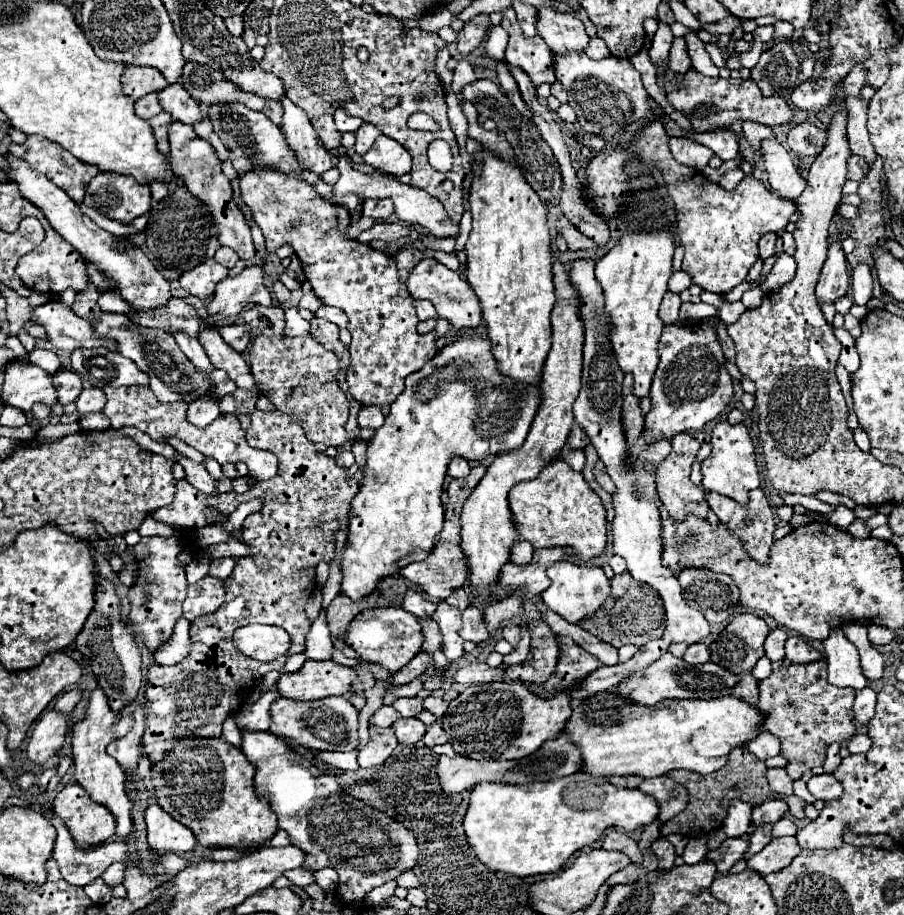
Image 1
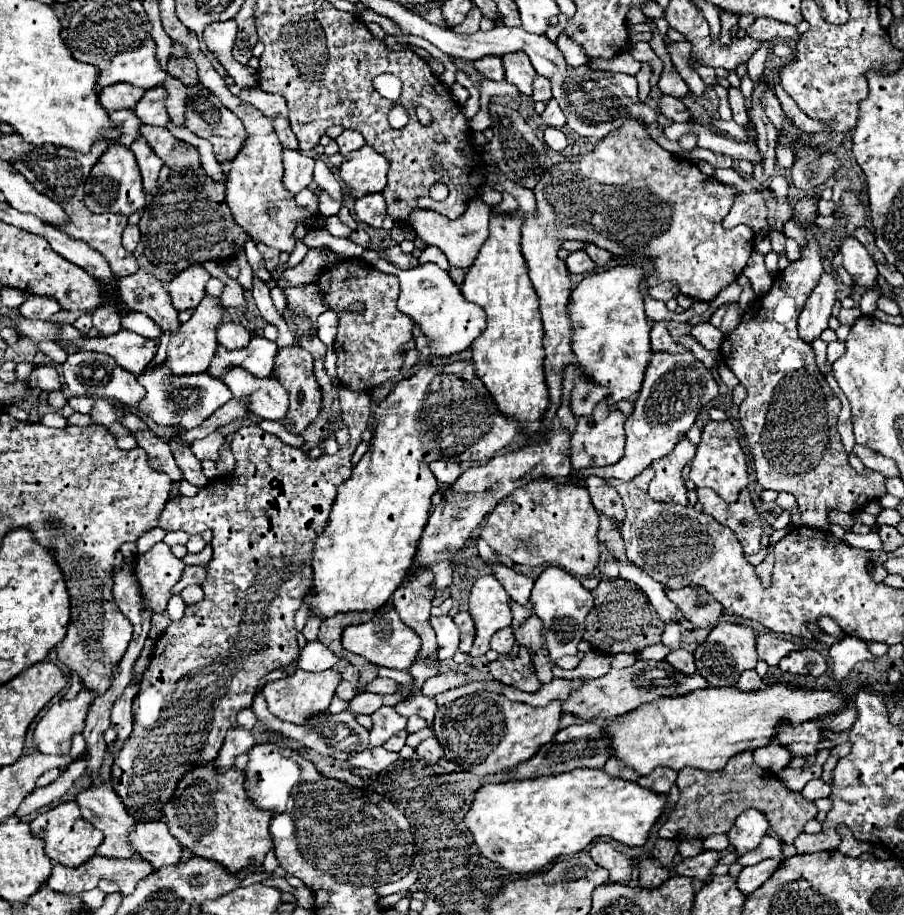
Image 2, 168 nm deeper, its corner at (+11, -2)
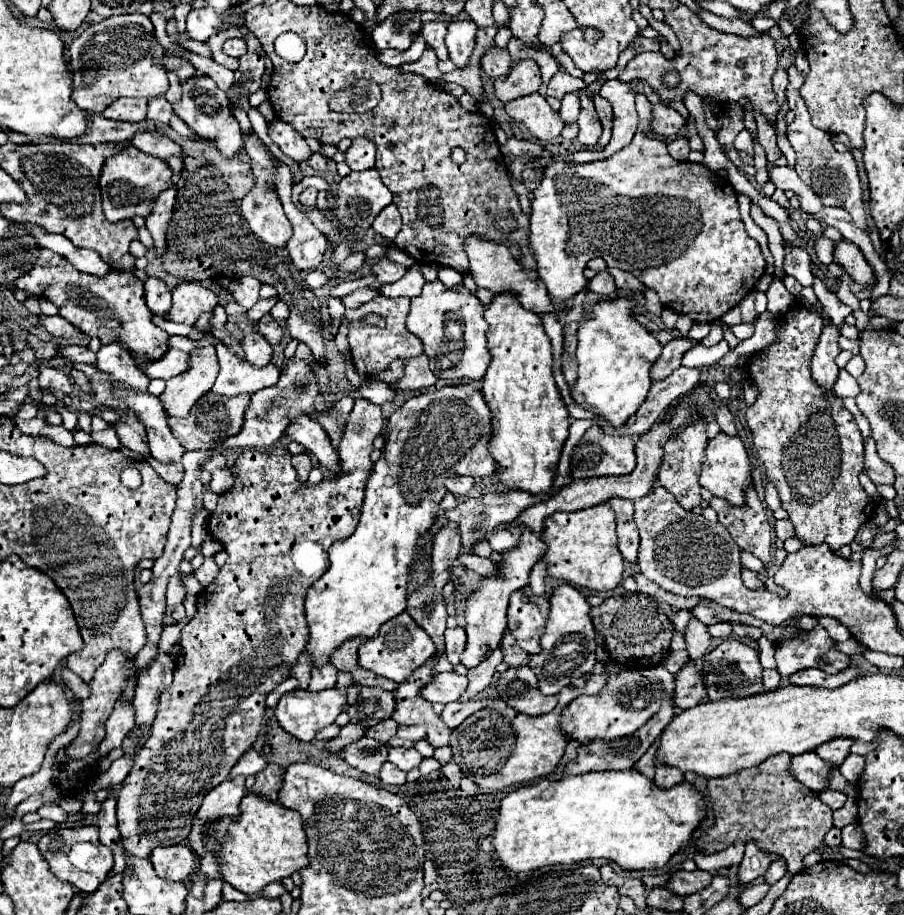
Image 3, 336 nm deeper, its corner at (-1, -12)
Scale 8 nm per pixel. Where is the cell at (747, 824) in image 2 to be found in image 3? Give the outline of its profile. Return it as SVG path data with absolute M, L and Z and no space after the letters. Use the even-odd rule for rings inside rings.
M748 842L746 846L746 854L740 862L740 868L738 868L738 884L740 886L746 886L750 884L754 878L758 876L764 876L768 866L770 866L770 856L756 850L756 846L752 846L752 842Z

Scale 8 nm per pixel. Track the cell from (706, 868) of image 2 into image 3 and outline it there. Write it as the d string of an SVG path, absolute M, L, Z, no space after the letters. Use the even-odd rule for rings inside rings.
M676 870L672 872L670 880L668 880L668 888L672 894L676 896L690 896L694 892L698 892L700 888L708 886L712 882L712 874L704 872L704 870L694 870L694 872L686 872L686 870Z

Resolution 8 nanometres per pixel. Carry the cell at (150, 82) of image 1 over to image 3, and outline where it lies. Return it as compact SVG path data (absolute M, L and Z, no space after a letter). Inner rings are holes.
M120 98L112 106L108 106L102 116L108 120L142 122L146 120L146 98Z

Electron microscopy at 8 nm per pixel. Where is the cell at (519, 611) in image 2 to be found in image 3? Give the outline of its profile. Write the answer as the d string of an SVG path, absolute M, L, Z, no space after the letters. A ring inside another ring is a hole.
M538 562L534 568L532 568L532 576L530 576L530 588L534 594L542 594L544 592L544 586L546 586L546 564L544 562Z

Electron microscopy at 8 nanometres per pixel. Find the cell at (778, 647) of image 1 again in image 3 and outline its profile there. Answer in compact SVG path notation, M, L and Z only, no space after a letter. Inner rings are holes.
M814 626L800 638L778 642L776 664L776 670L782 676L790 676L808 668L820 668L828 674L838 674L850 666L850 656L836 648L836 642L822 626Z

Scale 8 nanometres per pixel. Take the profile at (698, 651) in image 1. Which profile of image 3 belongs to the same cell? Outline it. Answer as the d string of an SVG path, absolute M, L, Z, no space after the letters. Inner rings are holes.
M686 664L678 674L676 674L676 688L674 688L674 704L680 710L694 708L706 698L706 690L702 686L700 674L694 664Z

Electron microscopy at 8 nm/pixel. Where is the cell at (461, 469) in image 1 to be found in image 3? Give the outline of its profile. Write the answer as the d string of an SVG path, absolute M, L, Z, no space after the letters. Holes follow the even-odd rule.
M450 476L450 478L446 478L446 488L454 496L468 494L472 486L474 486L474 478L470 478L470 476Z

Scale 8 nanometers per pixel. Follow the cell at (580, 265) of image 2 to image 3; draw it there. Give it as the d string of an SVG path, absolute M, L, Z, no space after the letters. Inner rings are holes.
M604 270L604 272L598 272L598 274L590 280L588 288L590 288L592 292L596 292L596 294L602 294L602 296L612 296L612 294L616 292L614 278L612 278L606 270Z

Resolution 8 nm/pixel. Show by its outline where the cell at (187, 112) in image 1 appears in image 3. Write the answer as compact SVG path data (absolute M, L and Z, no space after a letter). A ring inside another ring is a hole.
M156 96L156 98L148 98L148 118L154 122L164 122L168 124L168 120L172 118L174 110L172 104L164 98L164 96Z

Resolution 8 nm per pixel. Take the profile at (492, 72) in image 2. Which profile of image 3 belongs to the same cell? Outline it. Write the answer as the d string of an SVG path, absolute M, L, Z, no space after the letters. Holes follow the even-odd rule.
M490 46L482 58L480 58L480 66L482 70L490 76L490 78L504 78L508 72L510 72L510 54L506 48L500 48L500 46Z

